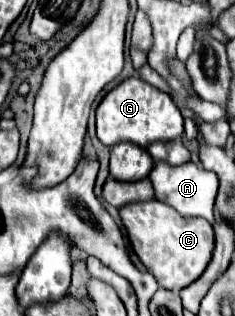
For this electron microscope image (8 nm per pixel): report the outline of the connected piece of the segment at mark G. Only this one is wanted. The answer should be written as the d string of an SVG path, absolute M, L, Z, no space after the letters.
M137 76L123 80L119 86L107 92L97 108L97 138L105 146L113 146L119 142L133 142L141 148L151 142L167 142L177 140L183 134L183 116L171 96L161 92L159 88L143 82Z

